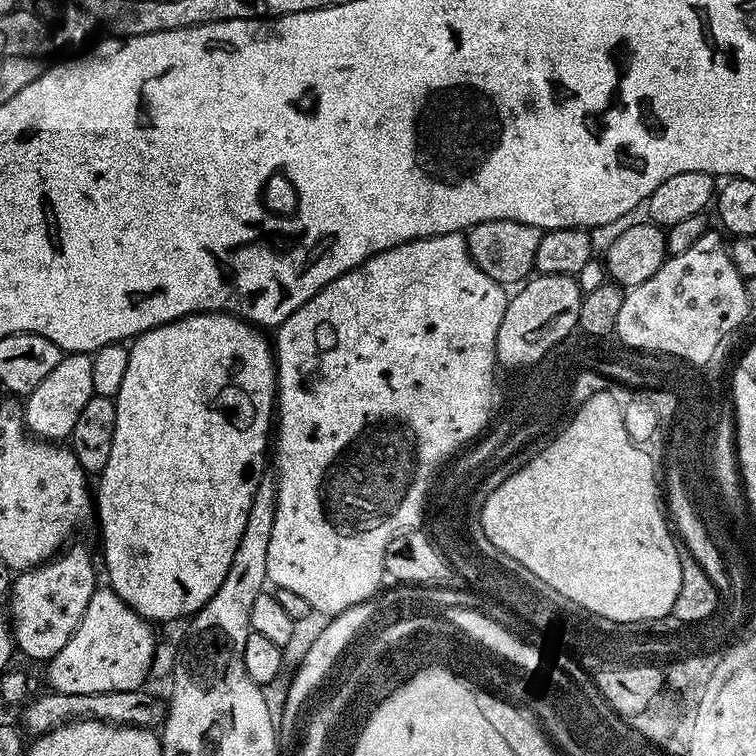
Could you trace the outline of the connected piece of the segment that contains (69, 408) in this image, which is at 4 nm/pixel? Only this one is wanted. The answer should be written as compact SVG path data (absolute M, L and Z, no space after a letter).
M83 352L61 355L58 366L54 366L54 370L50 370L50 374L46 374L46 378L42 378L42 382L38 382L38 386L34 386L34 390L27 393L26 399L22 404L24 424L33 436L49 442L64 442L71 437L74 430L74 422L78 422L78 414L82 414L82 406L86 406L86 402L90 402L90 398L94 395L92 379L90 378L91 365L91 355Z

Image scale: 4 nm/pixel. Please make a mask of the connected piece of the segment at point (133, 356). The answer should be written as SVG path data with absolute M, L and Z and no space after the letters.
M193 312L193 313L192 313L192 315L190 315L190 316L183 316L183 318L182 318L182 319L181 319L181 320L172 320L172 321L171 321L171 322L170 322L170 323L169 323L169 324L163 324L163 325L162 325L162 326L158 326L158 327L157 327L157 328L152 328L152 329L151 329L151 330L149 330L149 332L143 332L143 333L142 333L142 335L140 335L140 336L137 336L137 337L135 337L135 339L133 339L133 340L132 340L132 341L131 341L131 344L130 344L130 347L129 347L129 348L128 348L128 361L127 361L127 362L126 362L126 378L122 378L122 386L121 386L121 387L120 387L120 389L119 389L119 390L118 390L118 394L117 394L117 395L116 395L116 397L115 397L115 398L114 398L114 399L115 399L115 401L116 401L116 421L115 421L115 422L114 422L114 446L110 446L110 458L109 458L109 460L108 460L108 461L107 461L107 462L106 462L106 466L105 466L105 467L104 467L104 468L103 468L103 470L102 470L102 471L101 471L101 472L100 472L100 473L99 473L99 474L98 474L98 480L100 480L100 489L99 489L99 488L98 488L98 487L97 487L97 488L96 488L96 489L95 489L95 492L94 492L94 508L95 508L95 511L96 511L96 512L97 512L97 513L98 513L98 520L99 520L99 516L100 516L100 536L101 536L101 538L102 538L102 539L104 539L104 568L105 568L105 570L106 570L106 571L108 571L108 580L109 580L109 581L108 581L108 580L107 580L107 583L108 583L108 584L109 584L109 585L110 585L110 587L111 587L111 589L112 589L112 591L113 591L113 592L116 592L116 593L117 593L117 594L118 594L118 598L122 598L122 602L126 602L126 603L127 603L127 604L129 604L129 605L130 605L130 607L132 607L132 608L133 608L133 610L135 610L135 612L136 612L136 613L138 613L138 614L139 614L139 616L142 616L142 617L144 617L144 619L145 619L145 620L147 620L147 621L149 621L149 622L157 622L157 621L156 621L156 620L180 620L180 619L182 619L182 618L183 618L183 616L185 616L185 618L191 618L191 617L193 617L193 616L195 616L195 614L196 614L196 612L197 612L197 611L198 611L198 610L202 610L202 606L206 606L206 602L210 602L210 598L214 598L214 590L218 590L218 586L222 586L222 578L226 578L226 570L230 570L230 562L234 562L234 553L236 553L236 552L237 552L237 551L238 551L238 542L242 542L242 530L246 530L246 517L247 517L247 516L249 516L249 515L250 515L250 506L251 506L251 505L252 505L252 503L253 503L253 502L254 502L254 494L255 494L255 493L256 493L256 491L257 491L257 490L258 490L258 486L259 486L259 485L260 485L260 479L261 479L261 478L263 478L263 477L264 477L264 475L265 475L265 474L266 474L266 468L264 468L264 455L266 455L266 454L267 454L267 452L268 452L268 455L269 455L269 452L270 452L270 433L271 433L271 432L272 432L272 431L273 431L273 428L274 428L274 401L275 401L275 400L276 400L276 399L277 399L277 396L278 396L278 381L277 381L277 378L276 378L276 361L275 361L275 359L274 359L274 348L273 348L273 345L272 345L272 344L271 344L271 343L270 343L270 340L269 340L269 337L268 337L268 340L267 340L267 338L266 338L266 337L264 337L264 336L267 336L267 335L265 335L265 333L264 333L264 332L263 332L263 331L261 331L261 329L259 329L259 328L257 328L257 327L255 327L255 326L253 326L253 325L251 325L251 324L249 324L249 323L248 323L248 321L247 321L247 320L241 320L241 319L240 319L240 317L239 317L239 316L232 316L232 315L230 315L230 314L229 314L229 313L228 313L228 312Z

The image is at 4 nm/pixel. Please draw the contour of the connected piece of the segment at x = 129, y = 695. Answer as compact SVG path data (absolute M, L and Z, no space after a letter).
M144 688L134 690L114 690L113 692L95 692L94 694L62 694L61 692L45 691L45 696L33 695L23 705L24 724L22 728L29 737L35 738L45 732L53 732L71 720L87 718L105 720L107 724L125 724L131 728L159 729L168 714L165 697L155 696Z

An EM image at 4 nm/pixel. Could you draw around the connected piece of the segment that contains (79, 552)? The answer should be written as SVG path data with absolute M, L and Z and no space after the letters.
M72 542L59 554L39 564L37 568L30 568L19 573L20 576L11 581L10 595L7 597L7 615L12 625L12 639L15 647L20 648L32 660L47 662L52 660L70 642L74 630L78 630L78 622L82 622L82 614L86 614L86 606L90 598L96 593L98 581L96 581L96 568L92 565L92 556L82 545Z

